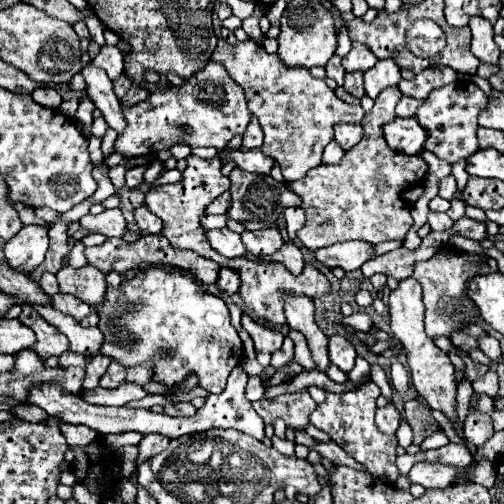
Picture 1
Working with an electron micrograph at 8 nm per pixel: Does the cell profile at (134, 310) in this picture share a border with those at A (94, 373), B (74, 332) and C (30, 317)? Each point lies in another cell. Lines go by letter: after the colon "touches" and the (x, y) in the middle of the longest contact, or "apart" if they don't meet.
A: touches (105, 356)
B: touches (103, 337)
C: apart

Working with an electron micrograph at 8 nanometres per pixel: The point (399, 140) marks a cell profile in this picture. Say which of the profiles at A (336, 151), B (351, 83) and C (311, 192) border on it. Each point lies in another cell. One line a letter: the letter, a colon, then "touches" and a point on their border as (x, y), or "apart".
A: apart
B: apart
C: touches (387, 144)

